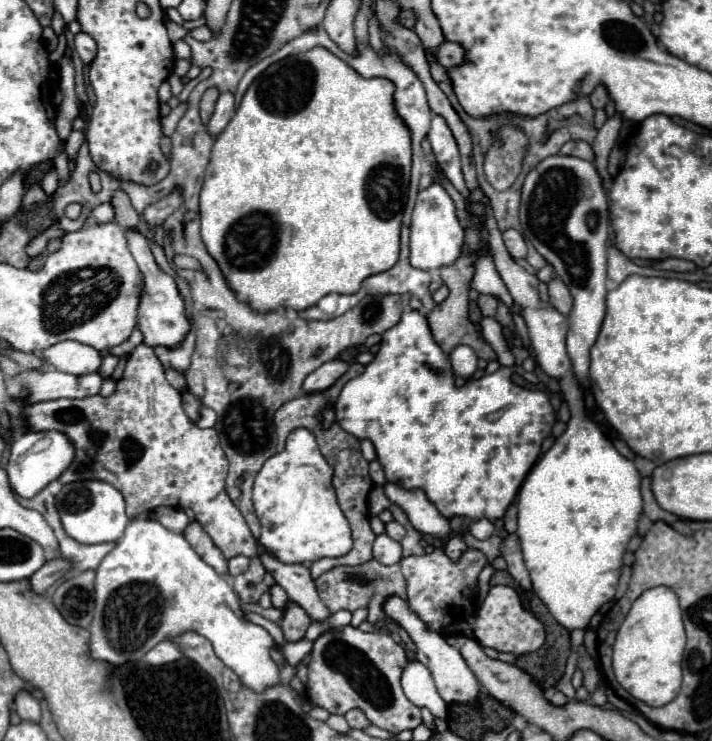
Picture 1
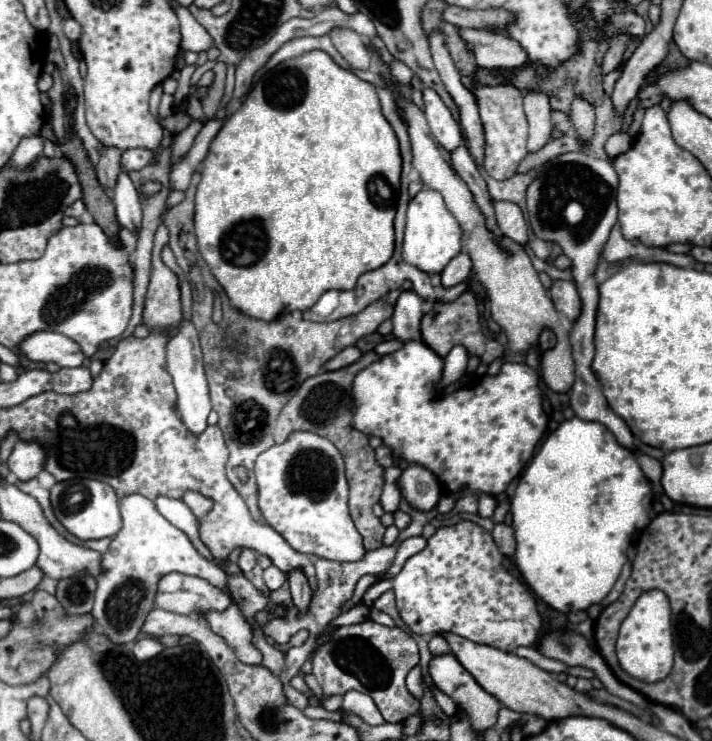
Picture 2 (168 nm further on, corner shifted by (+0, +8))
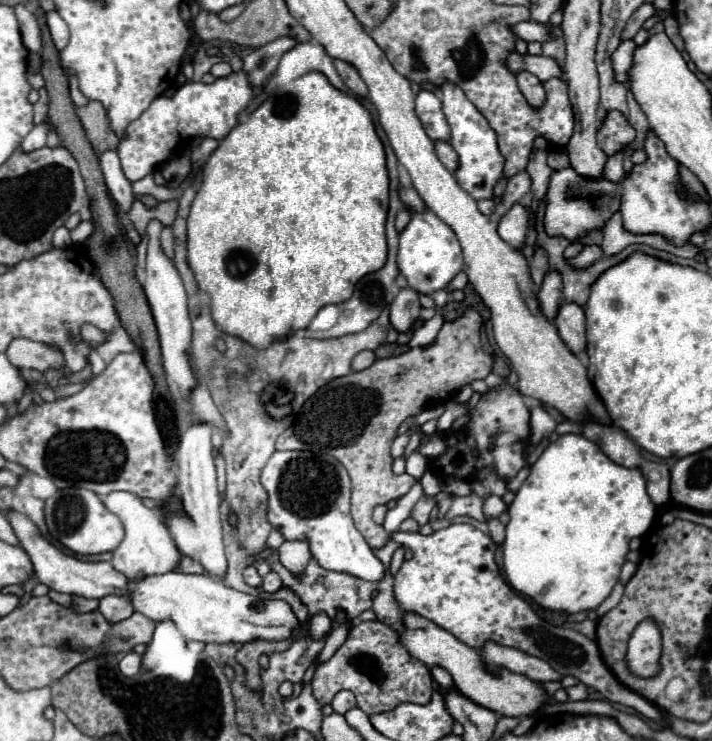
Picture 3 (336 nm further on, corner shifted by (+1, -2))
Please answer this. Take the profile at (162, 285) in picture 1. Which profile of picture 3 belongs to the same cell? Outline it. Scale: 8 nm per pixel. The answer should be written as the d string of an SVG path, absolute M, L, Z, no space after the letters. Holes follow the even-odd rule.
M108 150L102 154L100 158L100 166L102 166L102 174L106 180L106 186L120 210L120 214L128 214L128 210L134 204L134 192L132 192L132 182L124 176L122 168L120 168L120 160L118 154Z

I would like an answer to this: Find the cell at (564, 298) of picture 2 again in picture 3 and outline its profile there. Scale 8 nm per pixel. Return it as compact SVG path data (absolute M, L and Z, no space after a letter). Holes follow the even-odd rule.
M562 302L558 308L558 314L554 318L554 324L558 328L560 338L566 342L566 346L578 354L586 346L586 324L584 324L584 310L582 306L574 302Z

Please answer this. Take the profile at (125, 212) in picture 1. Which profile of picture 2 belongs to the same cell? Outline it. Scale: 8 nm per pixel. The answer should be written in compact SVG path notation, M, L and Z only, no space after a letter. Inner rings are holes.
M115 146L99 148L99 162L97 162L97 178L105 188L113 188L119 172L121 172L121 150Z

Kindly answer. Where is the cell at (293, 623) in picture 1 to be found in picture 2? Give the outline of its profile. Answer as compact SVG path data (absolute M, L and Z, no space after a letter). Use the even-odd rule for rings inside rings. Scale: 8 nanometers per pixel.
M295 568L295 570L289 572L289 584L291 584L291 596L293 596L295 606L297 606L301 612L305 612L305 610L307 610L307 604L309 604L309 600L311 600L313 590L311 590L309 580L307 580L307 576L303 574L301 568Z

